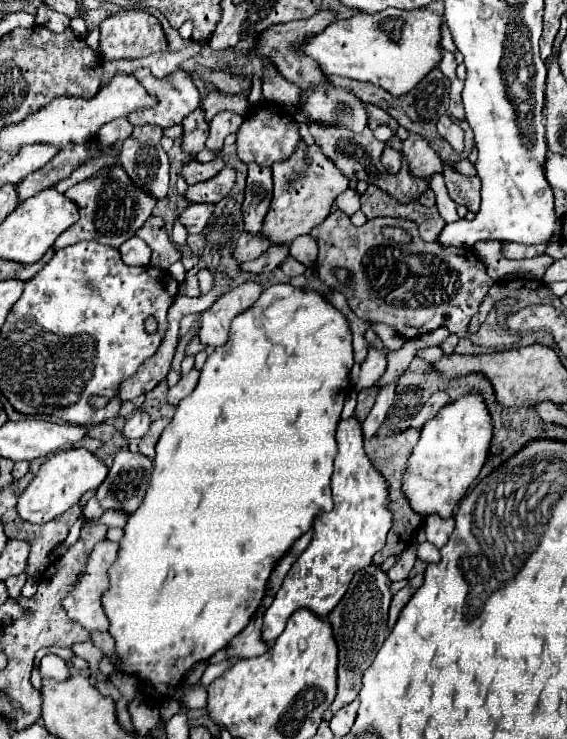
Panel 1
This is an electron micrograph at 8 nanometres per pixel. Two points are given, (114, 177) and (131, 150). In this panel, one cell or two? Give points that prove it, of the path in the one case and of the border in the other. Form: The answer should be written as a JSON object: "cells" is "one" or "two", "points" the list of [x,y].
{"cells":"two","points":[[119,162],[130,176],[130,179],[151,196],[156,196],[157,200]]}

